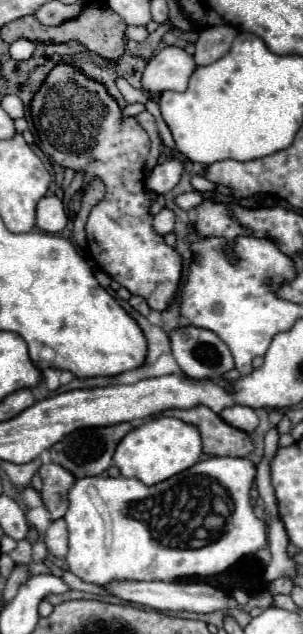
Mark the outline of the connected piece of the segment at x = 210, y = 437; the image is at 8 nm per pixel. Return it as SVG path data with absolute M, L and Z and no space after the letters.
M196 406L190 410L166 410L164 414L194 424L202 434L204 454L208 456L248 456L254 450L254 444L246 432L226 424L208 406Z

